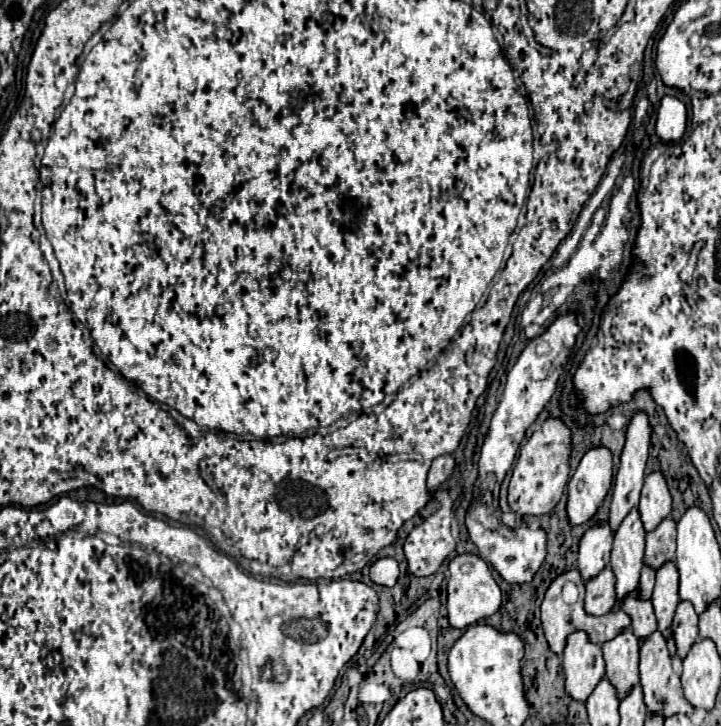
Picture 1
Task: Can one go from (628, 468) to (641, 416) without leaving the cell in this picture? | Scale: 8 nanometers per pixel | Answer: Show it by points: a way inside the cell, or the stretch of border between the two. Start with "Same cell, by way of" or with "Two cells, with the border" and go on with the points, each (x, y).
Same cell, by way of (626, 465)

